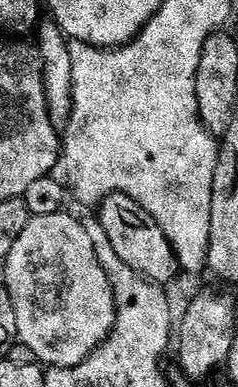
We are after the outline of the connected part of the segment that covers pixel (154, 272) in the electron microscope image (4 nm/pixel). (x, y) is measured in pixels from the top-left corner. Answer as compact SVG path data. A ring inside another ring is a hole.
M110 192L97 205L97 219L101 222L101 230L105 230L105 234L109 238L109 246L113 246L113 251L116 252L117 258L121 258L121 262L125 262L125 266L129 266L137 274L145 277L146 280L150 280L160 286L166 285L166 280L173 279L175 275L180 275L180 266L175 261L175 255L161 230L161 226L157 226L157 222L153 222L148 212L137 202L133 202L133 198L129 198L120 192Z

